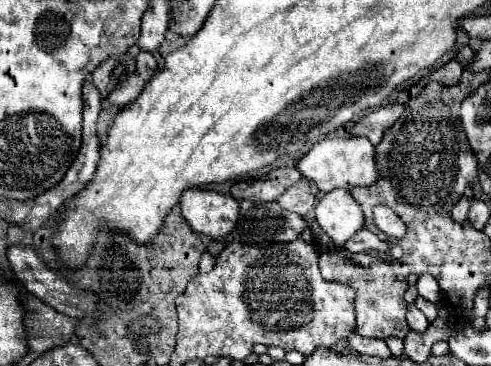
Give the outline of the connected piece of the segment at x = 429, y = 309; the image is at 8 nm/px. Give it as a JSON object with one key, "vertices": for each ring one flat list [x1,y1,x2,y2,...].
{"vertices":[[420,295,416,297,414,303,416,303,416,307,426,315,428,321,434,321,434,319,436,319,436,315,438,315,438,305,436,305,436,303,430,303,430,301,426,301,426,299,420,297]]}

